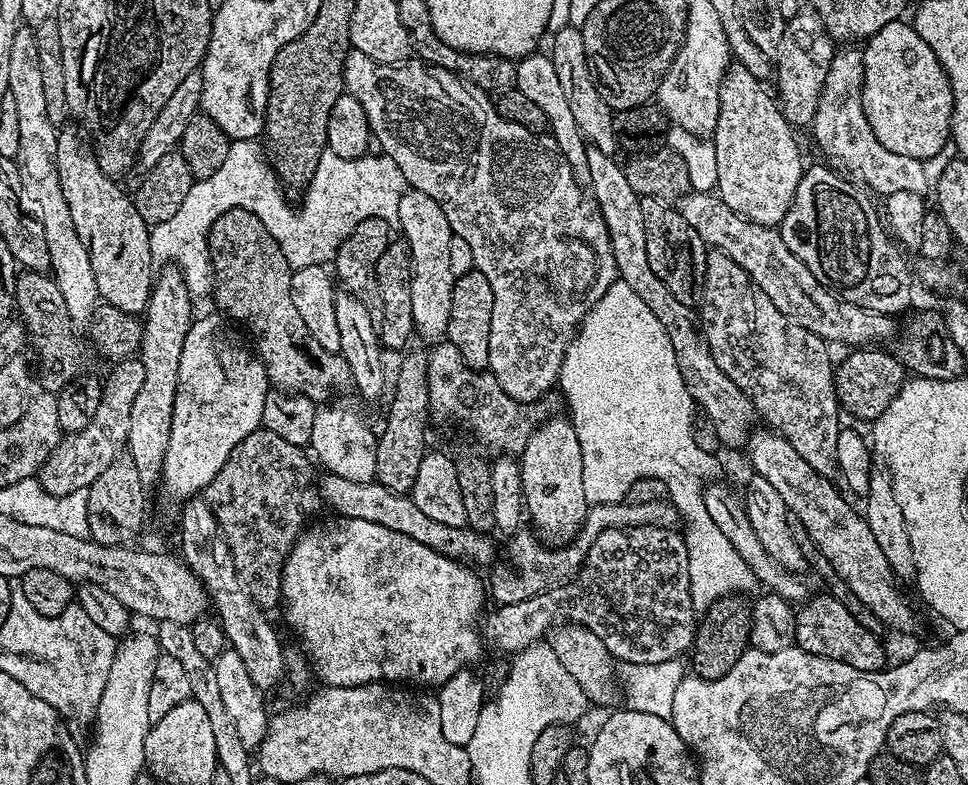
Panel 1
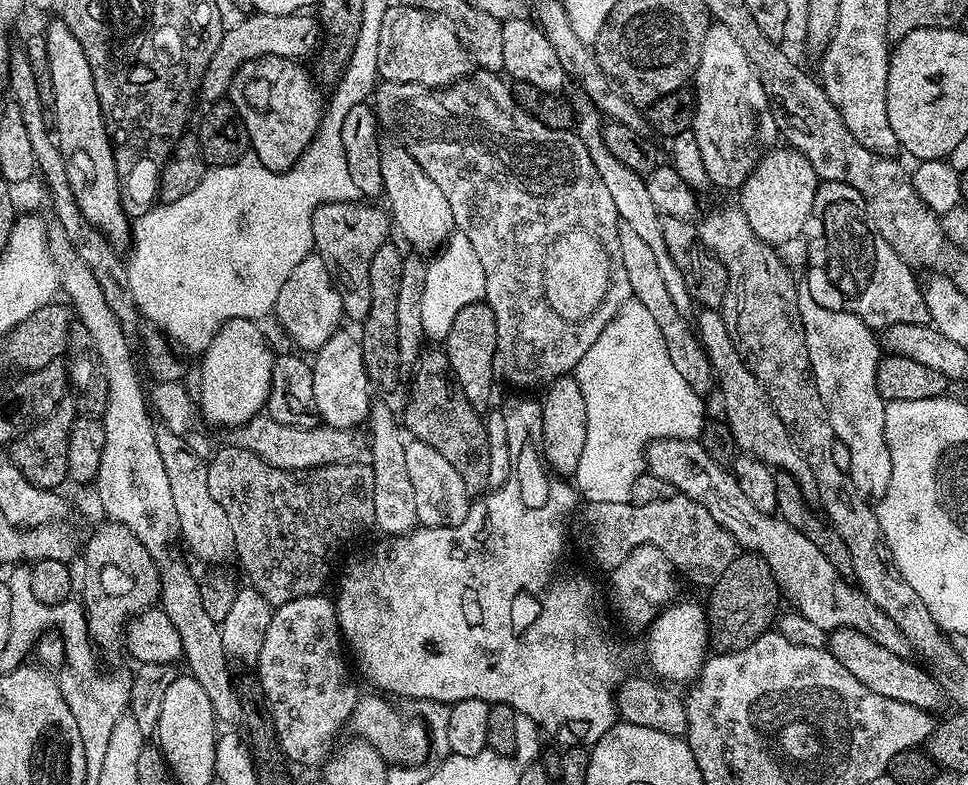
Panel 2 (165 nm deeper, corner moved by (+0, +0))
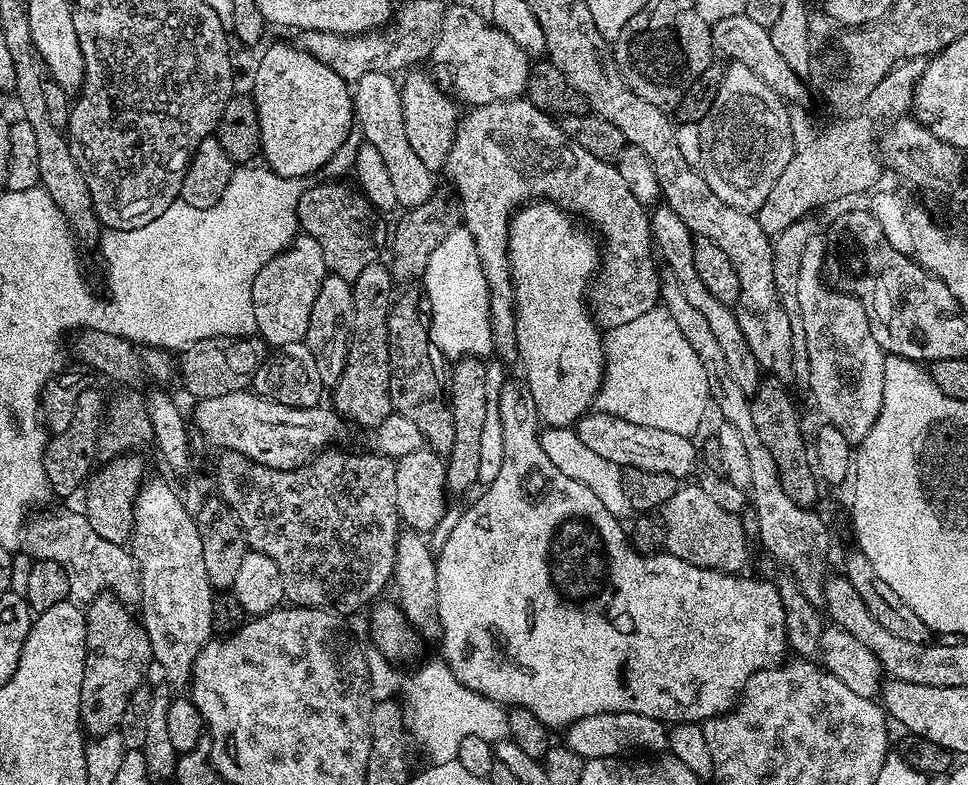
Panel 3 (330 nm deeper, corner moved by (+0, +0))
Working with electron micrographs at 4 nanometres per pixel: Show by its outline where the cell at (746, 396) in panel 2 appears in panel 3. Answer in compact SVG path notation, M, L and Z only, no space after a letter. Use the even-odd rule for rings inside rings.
M667 206L653 207L650 219L652 221L652 238L658 249L659 259L663 263L664 260L668 263L667 271L676 279L678 286L682 286L682 294L686 294L687 300L706 317L710 330L722 345L734 382L738 382L738 386L742 386L744 392L749 394L755 392L762 379L762 369L754 358L754 350L750 350L750 342L746 342L746 334L742 334L742 326L738 326L735 311L729 305L718 302L718 298L714 298L714 294L710 294L710 290L706 290L702 278L698 278L698 269L694 266L693 232L686 226L686 222L682 222L682 218L678 218L678 214L674 214L674 210L670 210Z

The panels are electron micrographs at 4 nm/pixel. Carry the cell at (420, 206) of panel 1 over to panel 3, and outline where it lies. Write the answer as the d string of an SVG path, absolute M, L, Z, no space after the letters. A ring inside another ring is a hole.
M367 72L354 82L351 89L352 110L358 132L386 162L386 171L390 173L390 182L394 186L394 198L401 209L422 206L434 194L432 188L433 169L422 166L418 154L410 150L410 138L406 138L406 122L402 118L402 98L400 84L391 72Z

